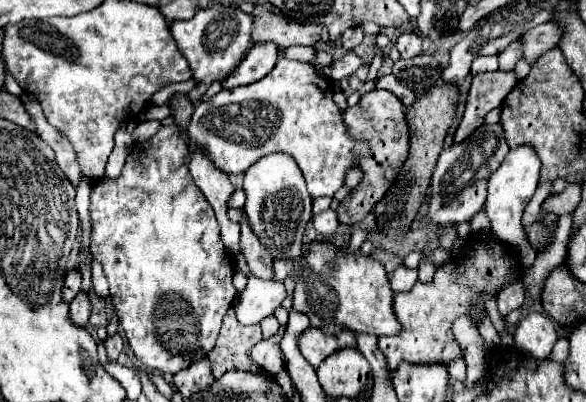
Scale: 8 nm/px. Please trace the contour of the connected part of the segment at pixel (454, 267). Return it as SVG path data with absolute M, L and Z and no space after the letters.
M491 234L487 238L469 238L465 248L471 250L469 258L461 254L453 256L449 266L443 266L435 272L435 280L431 284L417 281L409 292L395 292L393 294L393 312L401 324L401 334L397 336L381 336L379 350L387 358L387 368L393 374L401 360L409 364L443 364L451 362L453 358L463 356L459 344L453 338L451 324L459 314L469 314L469 304L483 304L477 298L477 292L485 290L489 294L497 294L503 286L517 278L519 266L513 258L511 246L501 246Z

